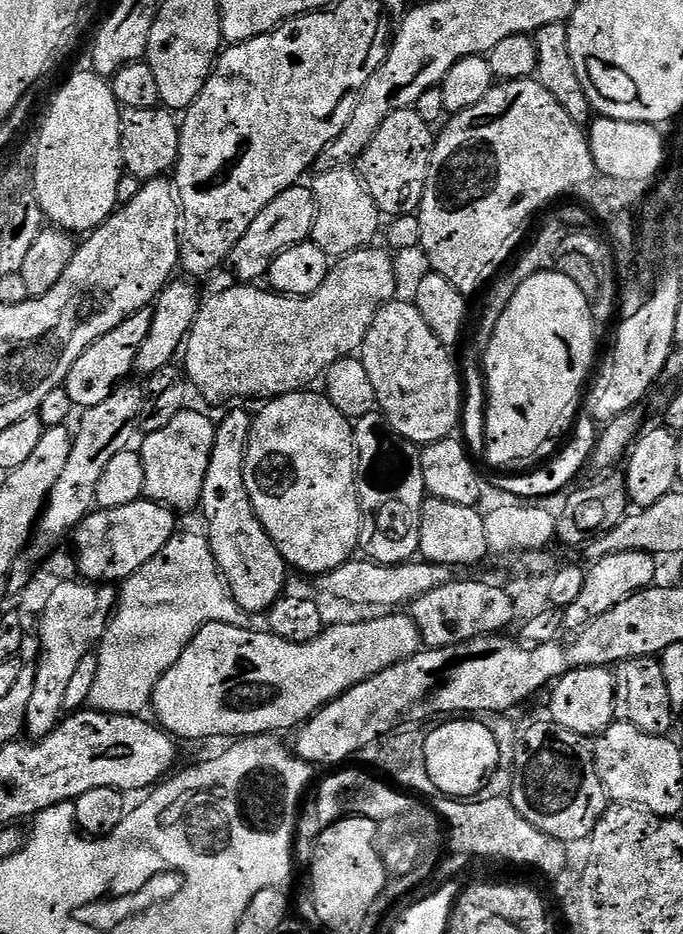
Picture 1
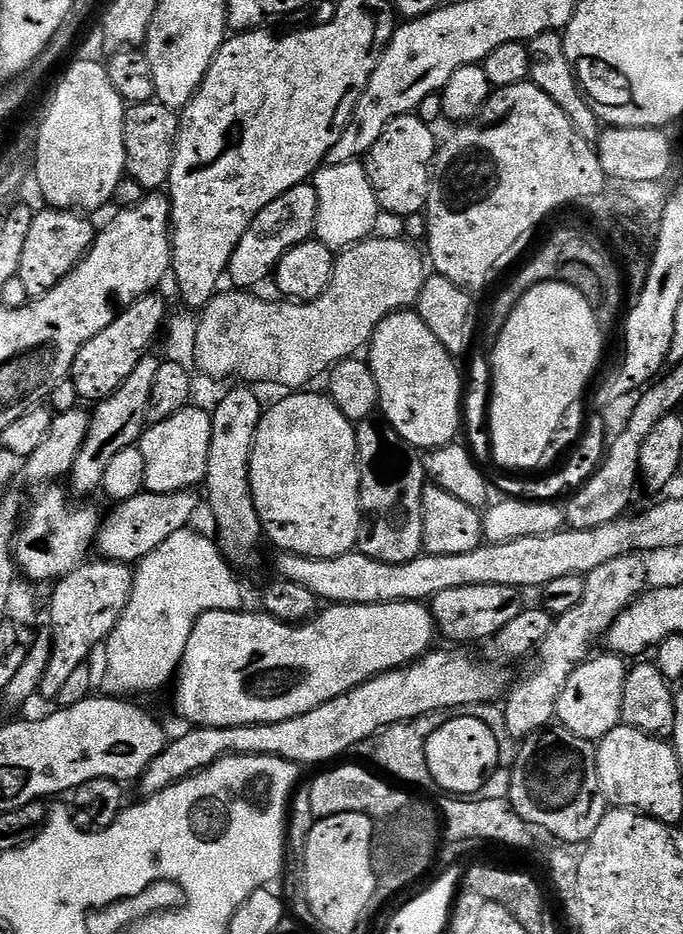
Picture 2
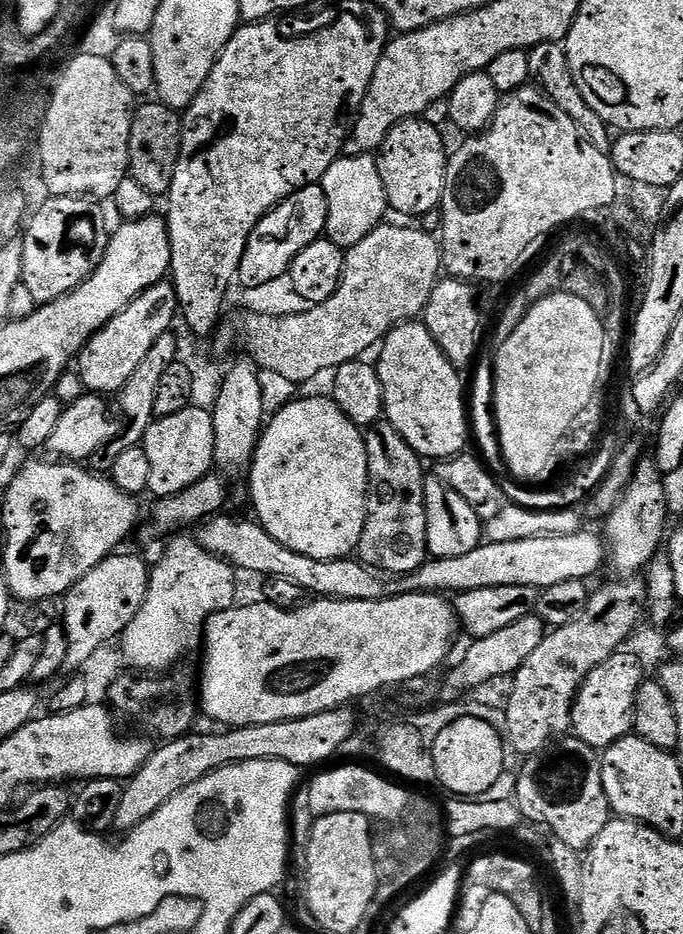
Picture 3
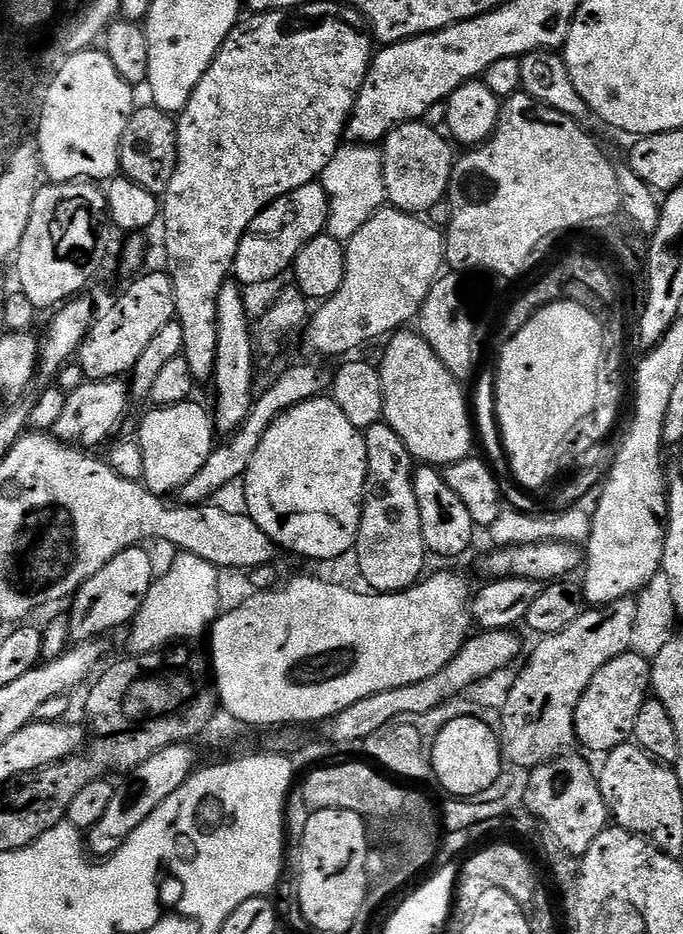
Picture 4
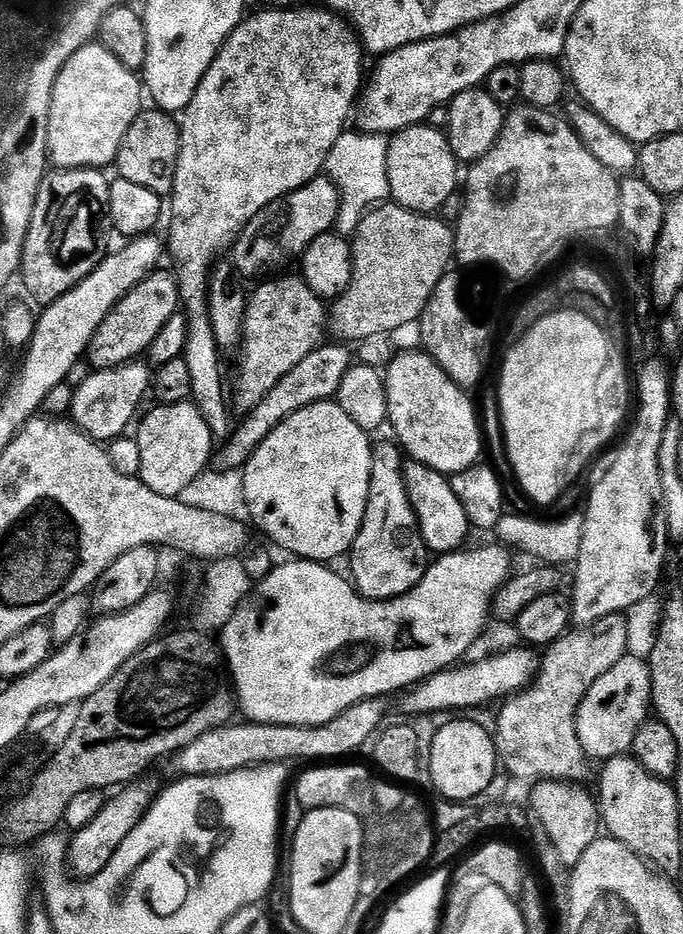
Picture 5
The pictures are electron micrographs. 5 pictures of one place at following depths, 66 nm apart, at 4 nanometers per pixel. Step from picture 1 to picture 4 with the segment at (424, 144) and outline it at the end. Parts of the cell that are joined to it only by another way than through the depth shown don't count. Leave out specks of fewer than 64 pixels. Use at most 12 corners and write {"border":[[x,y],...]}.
{"border":[[421,122],[385,136],[387,203],[427,214],[447,197],[453,145]]}

